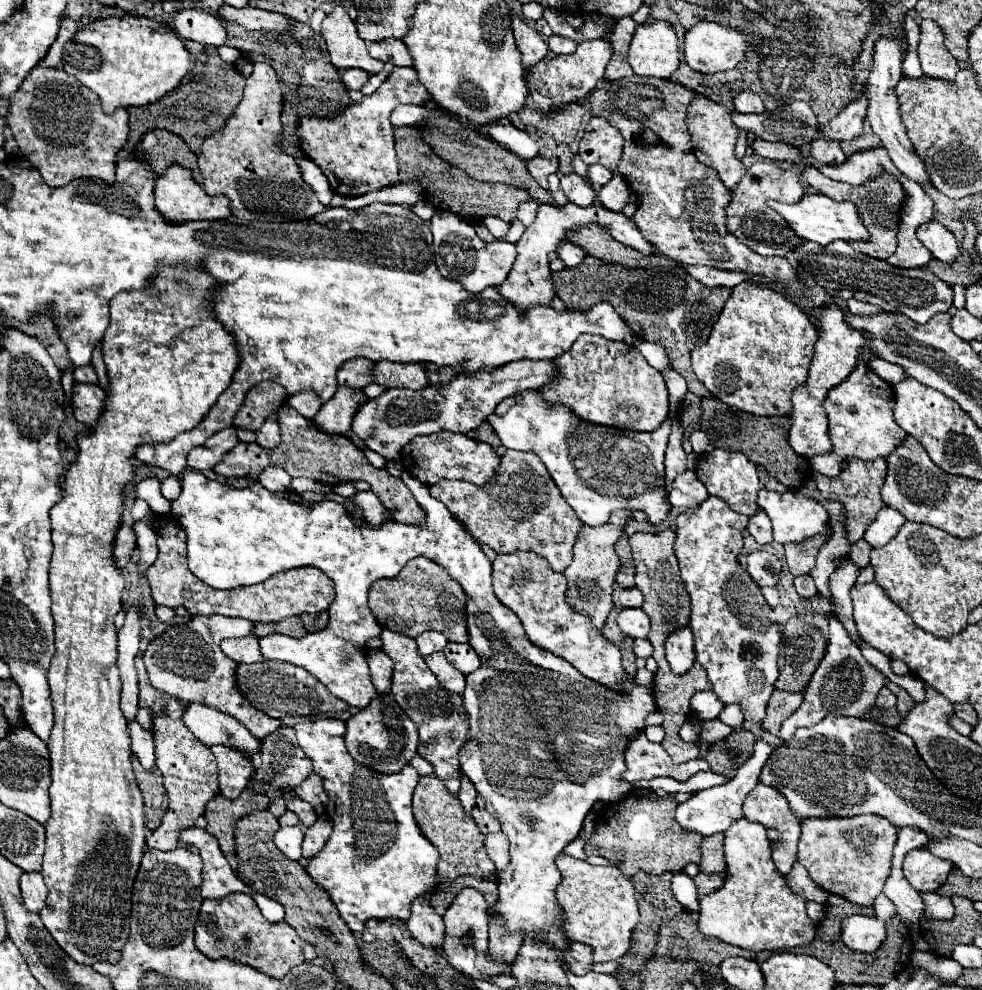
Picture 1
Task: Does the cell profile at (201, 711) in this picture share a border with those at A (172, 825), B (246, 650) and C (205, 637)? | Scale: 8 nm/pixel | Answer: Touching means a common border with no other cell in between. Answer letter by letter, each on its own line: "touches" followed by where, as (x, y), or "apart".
A: touches (190, 729)
B: apart
C: touches (228, 715)

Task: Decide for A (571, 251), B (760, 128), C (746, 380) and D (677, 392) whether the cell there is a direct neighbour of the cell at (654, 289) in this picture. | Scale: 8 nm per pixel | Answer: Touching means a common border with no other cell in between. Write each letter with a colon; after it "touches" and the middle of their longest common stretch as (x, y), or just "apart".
A: touches (576, 265)
B: apart
C: touches (704, 343)
D: touches (682, 377)

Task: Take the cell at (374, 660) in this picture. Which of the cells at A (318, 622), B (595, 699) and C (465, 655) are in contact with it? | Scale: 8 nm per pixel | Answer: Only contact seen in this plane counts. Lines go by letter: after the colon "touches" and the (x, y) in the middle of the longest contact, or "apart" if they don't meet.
A: apart
B: touches (370, 674)
C: apart

